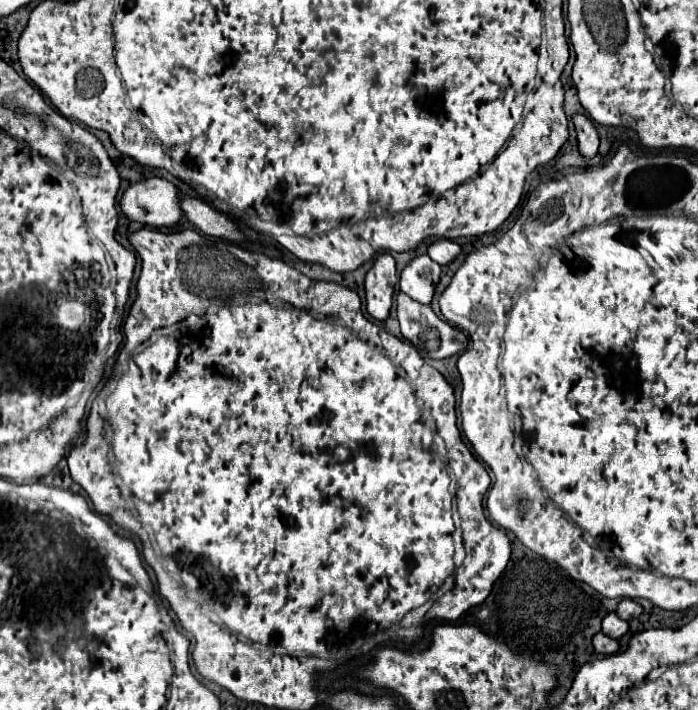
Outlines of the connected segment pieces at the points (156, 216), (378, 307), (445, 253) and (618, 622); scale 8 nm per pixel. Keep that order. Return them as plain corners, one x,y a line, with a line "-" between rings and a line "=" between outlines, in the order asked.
157,177
141,179
125,189
119,207
129,221
151,227
171,227
183,217
175,185
=
383,253
375,259
373,267
365,275
365,307
367,313
379,321
389,315
393,301
393,287
397,285
399,275
395,269
395,261
389,253
=
437,239
437,241
433,241
433,243
429,245
429,249
427,249
429,257
431,257
435,263
439,263
439,265
451,263
451,261
459,255
459,251
461,251
461,247
459,247
455,241
451,241
451,239
=
609,613
605,619
603,619
603,633
613,637
613,639
619,639
621,635
625,635
629,629
627,621
619,619
615,613

